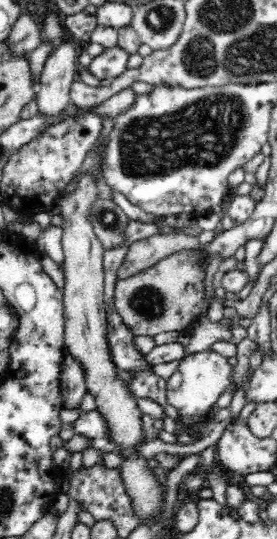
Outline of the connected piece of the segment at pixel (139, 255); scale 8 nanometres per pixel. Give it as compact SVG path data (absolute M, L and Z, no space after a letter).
M181 230L158 234L135 241L126 252L126 259L117 269L119 280L129 278L146 268L152 267L165 257L182 250L192 250L201 246L196 235L188 235Z

